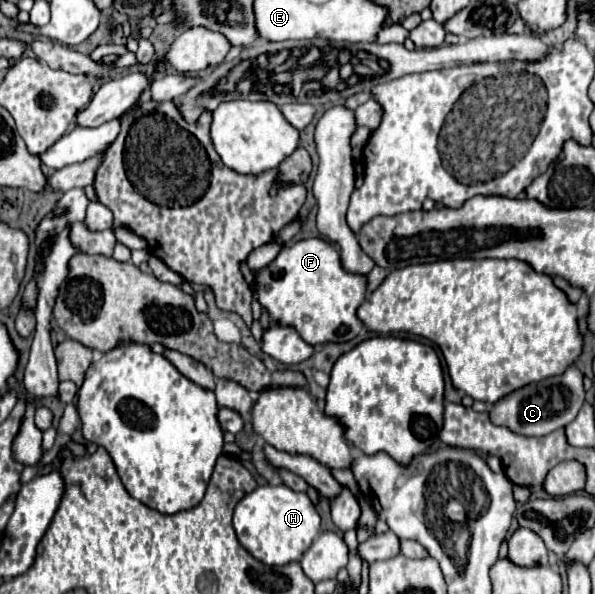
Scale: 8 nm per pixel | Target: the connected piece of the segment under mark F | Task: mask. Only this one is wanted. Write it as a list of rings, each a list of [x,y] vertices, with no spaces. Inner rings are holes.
[[[301,239],[281,247],[271,265],[255,275],[253,299],[269,313],[273,323],[293,327],[309,345],[351,341],[363,323],[357,317],[357,307],[365,301],[367,279],[347,273],[339,253],[323,239]]]

